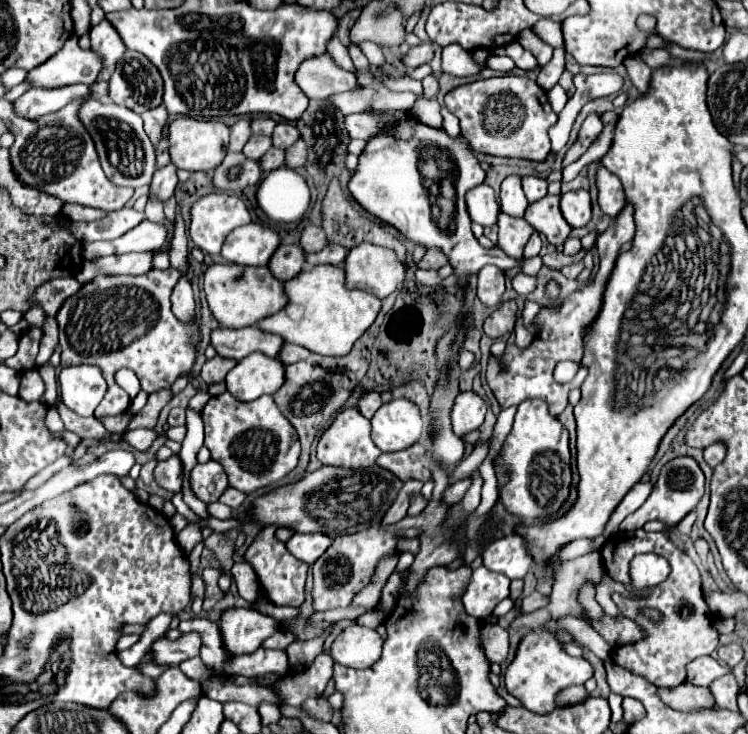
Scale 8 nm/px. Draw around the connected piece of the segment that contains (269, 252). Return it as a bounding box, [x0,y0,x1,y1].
[221,222,281,266]

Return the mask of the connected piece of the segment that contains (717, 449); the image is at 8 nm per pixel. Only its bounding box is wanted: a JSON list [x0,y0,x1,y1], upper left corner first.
[703,444,725,468]

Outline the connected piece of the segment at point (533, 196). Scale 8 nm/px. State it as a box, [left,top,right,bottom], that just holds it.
[523,176,547,202]

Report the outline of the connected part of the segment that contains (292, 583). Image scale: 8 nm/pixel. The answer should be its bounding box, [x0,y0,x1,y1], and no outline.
[245,526,309,606]

